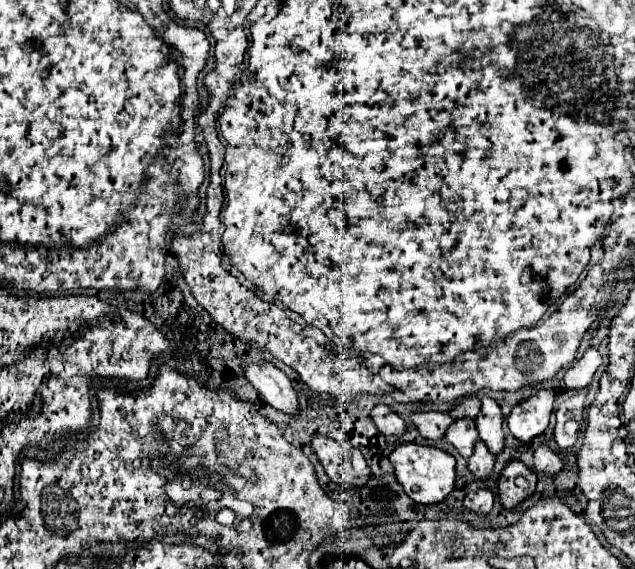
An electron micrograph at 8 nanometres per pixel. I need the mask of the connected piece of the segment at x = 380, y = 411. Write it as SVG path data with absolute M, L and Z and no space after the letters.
M377 404L371 410L371 418L373 418L375 426L379 428L379 432L385 434L385 436L399 438L405 432L405 428L407 428L405 420L401 416L397 416L387 404Z

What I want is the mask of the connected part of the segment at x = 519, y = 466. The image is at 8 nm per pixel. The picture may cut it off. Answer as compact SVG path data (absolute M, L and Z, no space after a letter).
M509 460L497 478L497 494L501 504L507 510L515 508L521 500L535 492L535 484L537 476L521 460Z

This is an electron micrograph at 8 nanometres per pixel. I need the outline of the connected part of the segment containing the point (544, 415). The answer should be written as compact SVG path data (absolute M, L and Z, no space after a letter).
M541 390L515 404L511 414L507 416L509 432L521 442L531 442L539 434L543 434L549 426L555 396L557 392L553 390Z

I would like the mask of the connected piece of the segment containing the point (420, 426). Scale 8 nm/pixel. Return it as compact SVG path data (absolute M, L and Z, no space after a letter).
M413 412L411 422L425 438L441 438L453 418L447 412Z

